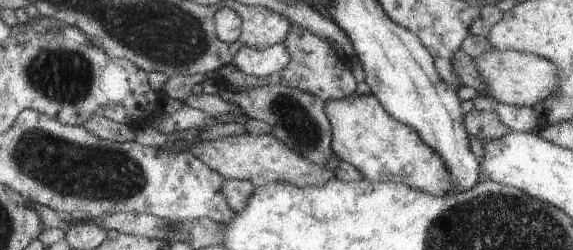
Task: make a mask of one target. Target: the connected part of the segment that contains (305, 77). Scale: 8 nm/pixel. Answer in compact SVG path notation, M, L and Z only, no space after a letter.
M294 24L292 29L292 60L278 72L265 77L253 77L240 72L234 63L228 63L218 69L219 78L224 78L230 86L239 89L259 87L270 83L279 84L285 87L292 86L309 92L321 98L325 103L329 100L339 101L351 96L356 90L356 78L352 74L350 66L344 64L342 57L335 51L335 48L323 38L312 33L306 33L305 28Z

